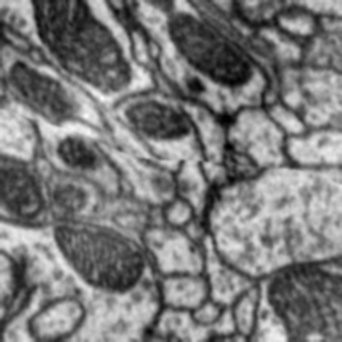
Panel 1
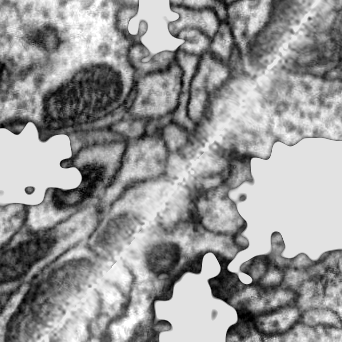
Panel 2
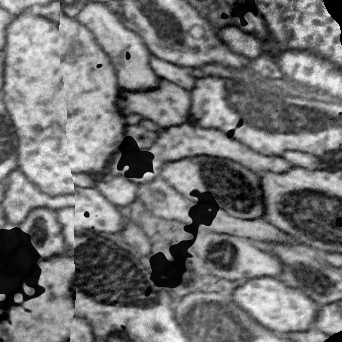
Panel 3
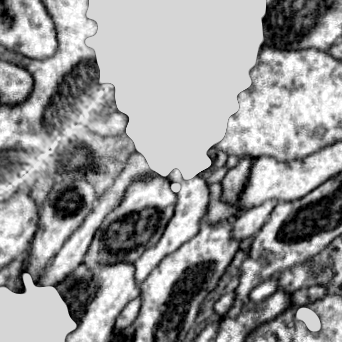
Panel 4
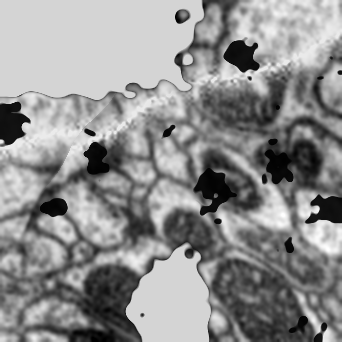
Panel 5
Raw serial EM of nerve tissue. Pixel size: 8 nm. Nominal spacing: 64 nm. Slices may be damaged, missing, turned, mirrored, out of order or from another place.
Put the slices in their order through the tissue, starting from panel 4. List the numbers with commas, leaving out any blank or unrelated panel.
4, 3, 1, 2, 5

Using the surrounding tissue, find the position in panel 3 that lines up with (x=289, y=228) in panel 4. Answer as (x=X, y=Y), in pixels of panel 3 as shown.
(x=177, y=41)

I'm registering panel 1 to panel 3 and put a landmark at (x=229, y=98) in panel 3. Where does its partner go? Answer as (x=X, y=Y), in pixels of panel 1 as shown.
(x=230, y=74)

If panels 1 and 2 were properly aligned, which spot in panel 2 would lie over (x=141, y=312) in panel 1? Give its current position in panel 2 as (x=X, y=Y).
(x=123, y=39)

